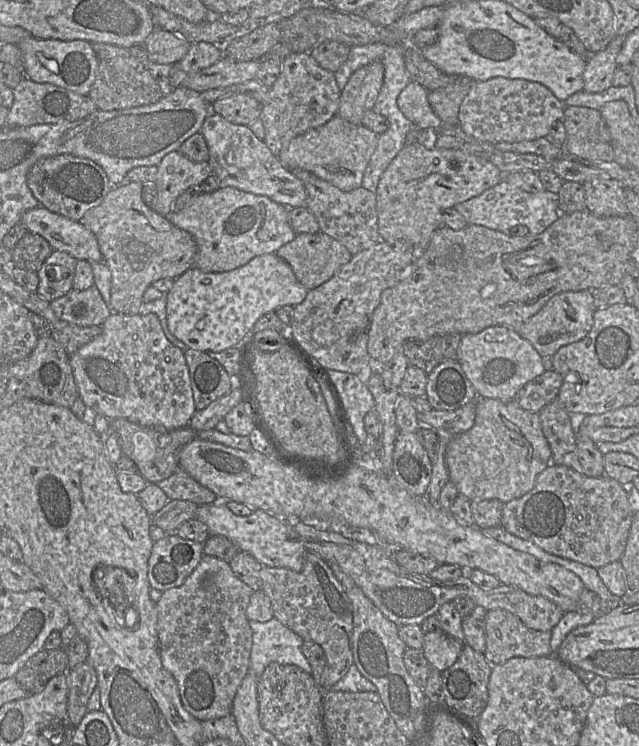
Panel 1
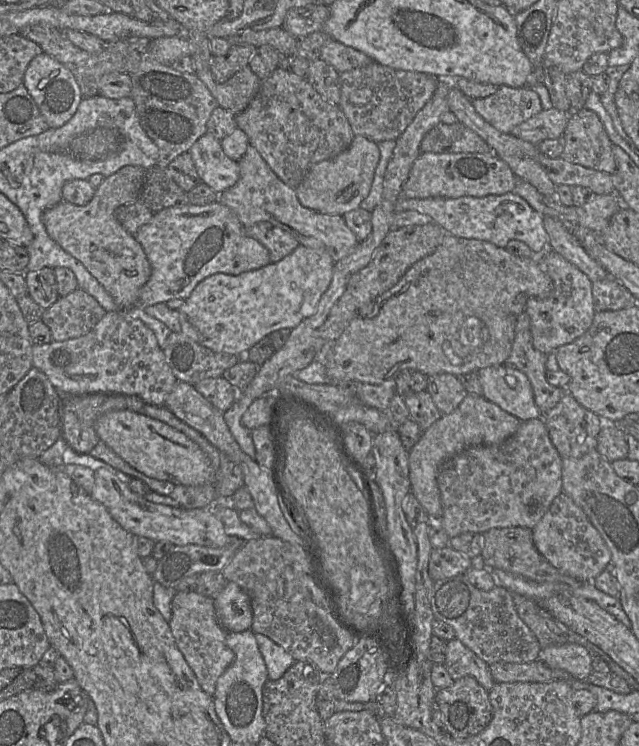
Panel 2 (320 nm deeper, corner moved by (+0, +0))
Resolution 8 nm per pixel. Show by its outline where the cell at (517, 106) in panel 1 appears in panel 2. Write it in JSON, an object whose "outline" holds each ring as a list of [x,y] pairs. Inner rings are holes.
{"outline":[[[500,86],[493,95],[474,99],[472,104],[487,123],[505,134],[543,110],[538,94],[529,87]]]}

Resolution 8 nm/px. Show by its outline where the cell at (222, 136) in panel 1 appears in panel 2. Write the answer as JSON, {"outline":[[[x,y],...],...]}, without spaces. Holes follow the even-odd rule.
{"outline":[[[207,132],[197,139],[188,152],[201,181],[217,194],[232,187],[238,181],[238,161],[226,156],[220,140],[210,133]]]}

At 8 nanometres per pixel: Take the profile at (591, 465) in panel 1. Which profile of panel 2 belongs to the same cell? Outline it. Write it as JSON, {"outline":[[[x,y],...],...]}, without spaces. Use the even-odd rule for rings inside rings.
{"outline":[[[566,392],[542,417],[550,439],[562,458],[579,458],[596,450],[598,434],[605,424]]]}

